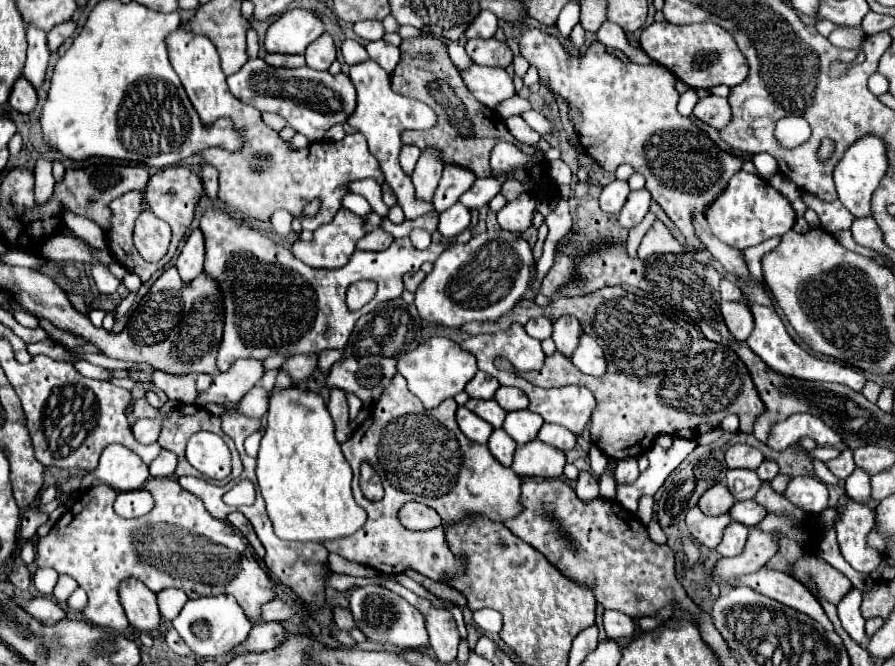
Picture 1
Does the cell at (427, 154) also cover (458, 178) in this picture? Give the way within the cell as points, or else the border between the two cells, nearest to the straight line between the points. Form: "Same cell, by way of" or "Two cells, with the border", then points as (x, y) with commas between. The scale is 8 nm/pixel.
Two cells, with the border (431, 203), (435, 190), (438, 188), (438, 183), (442, 178), (444, 167), (447, 164)

